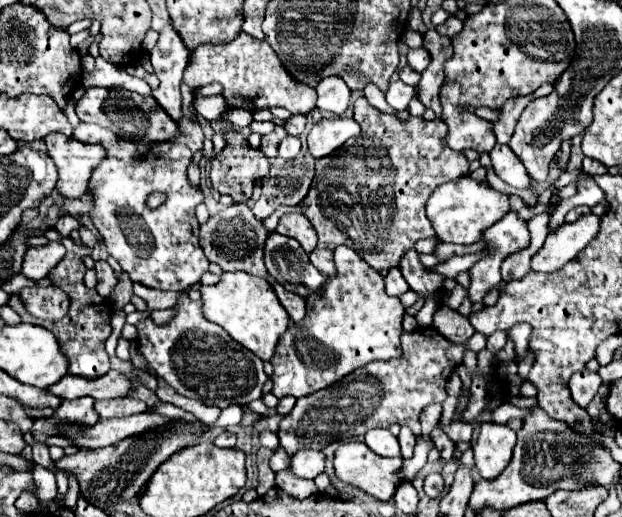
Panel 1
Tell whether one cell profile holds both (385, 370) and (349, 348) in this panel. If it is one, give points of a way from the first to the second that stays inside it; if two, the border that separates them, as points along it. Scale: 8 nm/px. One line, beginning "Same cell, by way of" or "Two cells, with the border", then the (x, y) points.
Two cells, with the border (333, 385), (347, 377), (352, 371), (360, 369), (360, 367), (364, 367), (368, 363), (400, 357), (402, 354), (402, 334)

